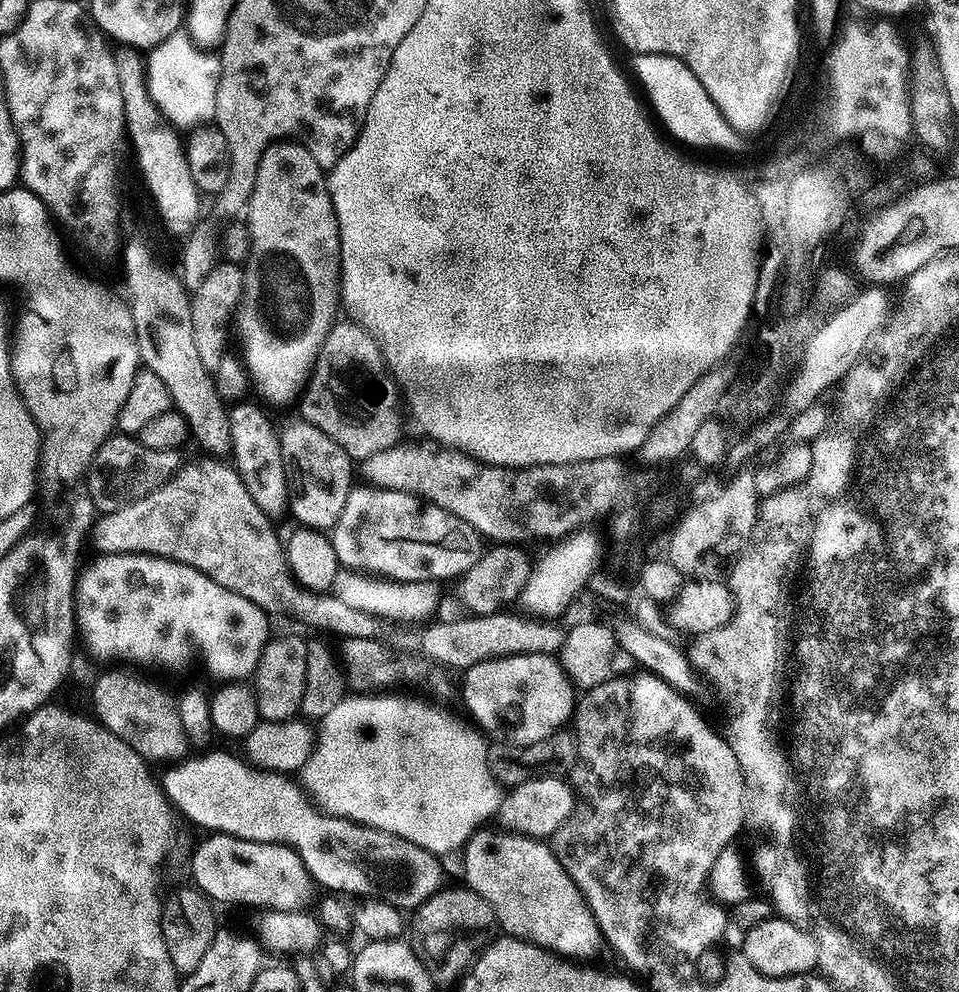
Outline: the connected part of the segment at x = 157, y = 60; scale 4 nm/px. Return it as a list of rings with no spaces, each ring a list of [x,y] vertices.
[[[187,31],[170,34],[170,38],[147,53],[146,77],[150,98],[170,125],[180,130],[196,130],[215,117],[220,57],[215,51],[202,48]]]

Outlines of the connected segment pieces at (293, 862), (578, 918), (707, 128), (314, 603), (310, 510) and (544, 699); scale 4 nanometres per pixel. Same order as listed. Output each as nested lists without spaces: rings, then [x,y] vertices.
[[[208,834],[205,837],[192,852],[191,883],[201,892],[205,892],[209,900],[217,905],[245,904],[248,908],[260,908],[259,910],[270,912],[294,911],[305,907],[310,877],[302,858],[298,858],[298,854],[292,848],[287,848],[284,844],[250,842],[237,836],[223,834]]]
[[[481,827],[464,845],[463,883],[490,902],[503,935],[528,940],[576,962],[587,961],[587,956],[594,955],[600,944],[602,948],[600,927],[551,847],[540,838],[493,828]]]
[[[638,52],[635,55],[632,68],[648,93],[649,105],[655,117],[662,120],[674,137],[696,148],[712,148],[732,154],[742,154],[747,150],[751,139],[730,126],[697,76],[681,59],[660,52]]]
[[[206,458],[210,460],[198,460],[194,464],[185,463],[179,471],[167,480],[158,490],[154,490],[146,496],[140,498],[138,502],[132,502],[130,506],[122,506],[122,510],[117,512],[105,512],[93,523],[90,529],[90,542],[96,546],[97,553],[105,556],[113,556],[114,554],[142,554],[143,556],[161,556],[167,560],[173,560],[179,564],[190,566],[194,570],[198,570],[202,574],[206,574],[214,582],[218,582],[218,586],[222,586],[226,590],[230,590],[234,594],[238,594],[242,598],[246,598],[250,602],[254,602],[265,612],[275,614],[275,612],[294,611],[295,614],[306,624],[318,628],[320,630],[331,630],[332,633],[340,636],[340,638],[362,638],[385,641],[389,639],[391,623],[385,620],[384,617],[372,615],[369,612],[357,610],[352,606],[343,602],[342,599],[336,597],[331,593],[312,593],[308,589],[301,588],[298,583],[291,576],[288,569],[288,558],[286,555],[285,545],[276,537],[276,532],[272,529],[273,521],[264,513],[258,506],[258,502],[254,502],[254,498],[250,498],[250,490],[246,490],[246,486],[242,482],[242,478],[236,473],[235,467],[231,463],[223,464],[223,459],[220,458]]]
[[[296,418],[293,424],[288,424],[278,432],[280,449],[282,450],[282,462],[286,470],[286,482],[288,483],[288,512],[297,521],[297,525],[306,528],[315,528],[318,532],[327,533],[342,518],[342,506],[346,506],[346,498],[354,486],[352,480],[352,467],[354,461],[351,456],[330,438],[330,434],[322,434],[318,426],[306,422],[303,418]]]
[[[523,652],[517,656],[498,656],[493,660],[483,660],[474,666],[463,669],[464,690],[462,686],[462,698],[468,707],[468,712],[489,732],[497,736],[497,741],[508,746],[521,748],[530,746],[534,742],[542,742],[542,738],[550,738],[550,734],[561,731],[564,724],[573,719],[574,709],[578,703],[578,692],[572,680],[564,673],[556,656],[546,654],[534,654]]]

